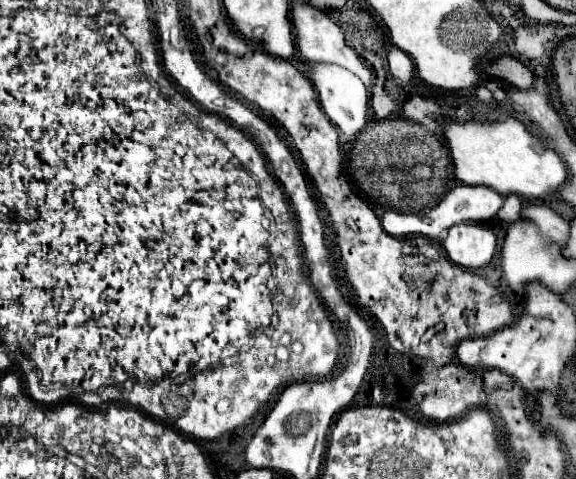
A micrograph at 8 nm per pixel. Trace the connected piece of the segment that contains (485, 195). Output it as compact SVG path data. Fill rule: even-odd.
M456 185L448 189L442 197L440 203L434 207L428 207L420 213L398 213L394 209L384 209L382 215L382 227L386 233L394 237L406 237L406 235L426 235L430 239L436 239L444 229L450 229L452 225L466 223L466 221L478 221L484 223L488 219L494 219L498 209L502 207L504 197L496 193L494 189L488 187L474 187L474 185Z

